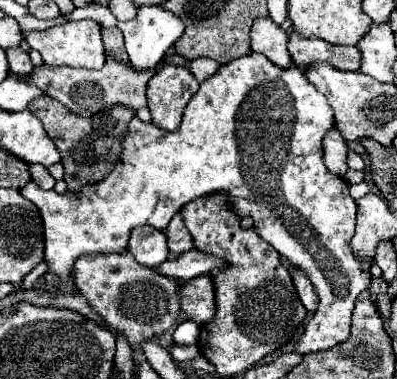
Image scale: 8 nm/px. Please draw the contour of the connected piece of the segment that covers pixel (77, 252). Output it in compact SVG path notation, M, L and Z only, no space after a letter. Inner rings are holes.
M259 53L243 55L221 65L213 77L201 83L185 109L181 127L175 133L155 125L145 125L141 119L133 117L121 159L103 181L81 187L77 193L67 191L63 195L53 189L43 191L35 181L29 181L21 189L21 195L37 205L43 219L47 273L59 277L59 285L43 285L53 295L73 295L77 293L73 283L73 265L79 257L89 253L125 253L129 251L127 239L137 225L157 225L157 229L163 231L185 203L213 193L227 193L229 207L235 215L251 217L255 221L253 231L271 243L295 267L303 269L319 293L319 309L307 323L301 345L295 345L295 351L307 355L343 343L349 337L355 299L371 283L371 263L361 263L351 247L357 206L351 199L349 185L341 177L331 175L323 165L321 141L331 127L333 111L325 95L321 95L297 67L275 67Z

